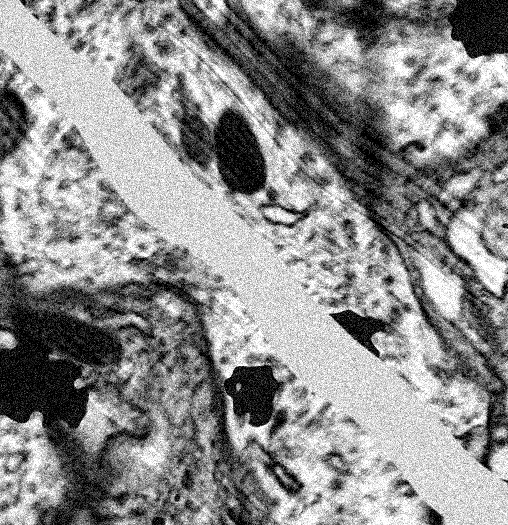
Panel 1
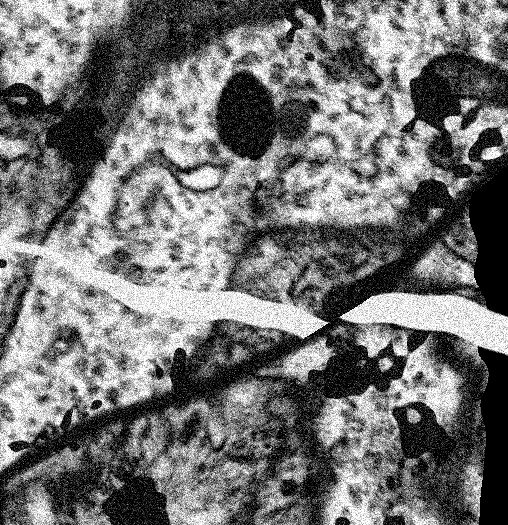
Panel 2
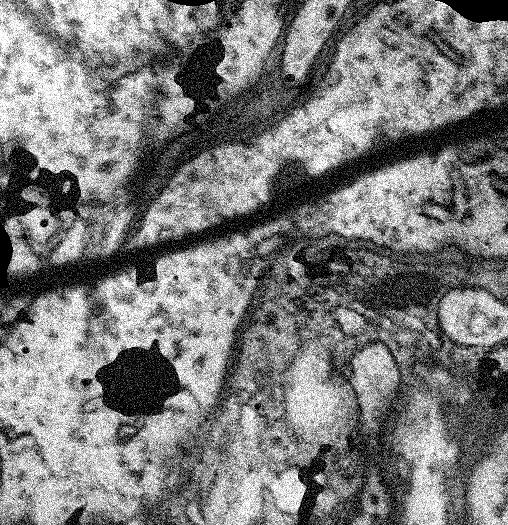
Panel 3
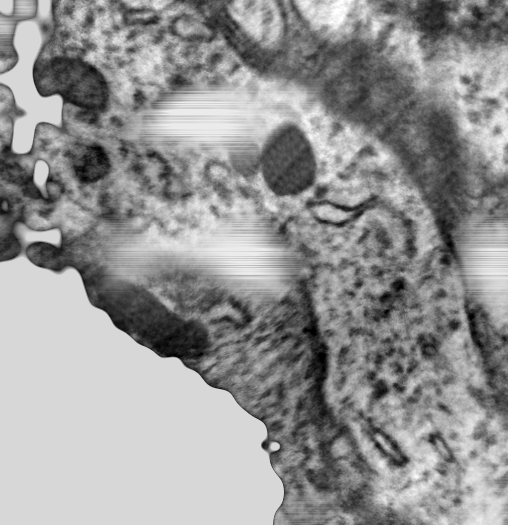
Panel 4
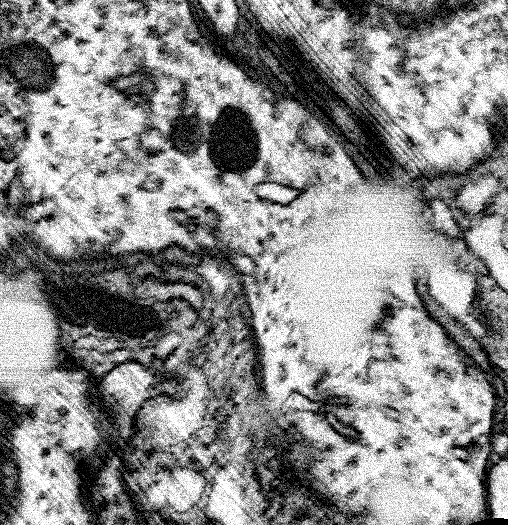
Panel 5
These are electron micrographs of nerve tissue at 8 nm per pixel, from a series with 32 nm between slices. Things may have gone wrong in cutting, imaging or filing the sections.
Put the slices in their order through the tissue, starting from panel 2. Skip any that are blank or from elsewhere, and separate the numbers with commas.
2, 4, 1, 5, 3

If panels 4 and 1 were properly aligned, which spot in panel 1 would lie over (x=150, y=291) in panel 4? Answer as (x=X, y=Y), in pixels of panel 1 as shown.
(x=61, y=310)

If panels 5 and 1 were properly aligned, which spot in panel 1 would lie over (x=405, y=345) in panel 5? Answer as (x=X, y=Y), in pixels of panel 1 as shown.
(x=411, y=346)

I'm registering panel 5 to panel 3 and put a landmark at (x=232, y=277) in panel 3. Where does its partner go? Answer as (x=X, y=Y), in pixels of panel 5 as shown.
(x=268, y=295)

